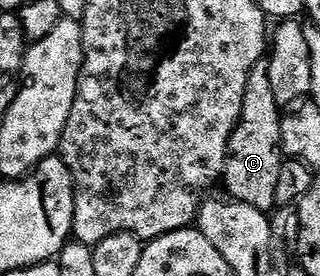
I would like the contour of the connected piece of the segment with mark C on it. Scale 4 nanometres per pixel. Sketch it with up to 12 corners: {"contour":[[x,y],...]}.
{"contour":[[257,64],[225,158],[223,187],[278,206],[283,109]]}

